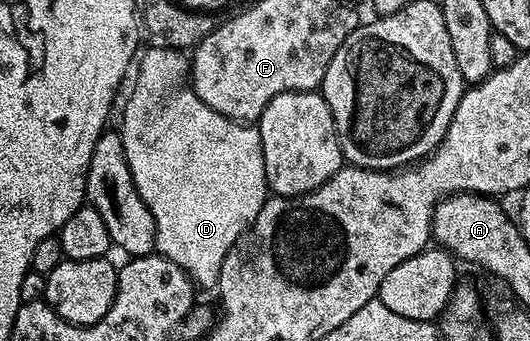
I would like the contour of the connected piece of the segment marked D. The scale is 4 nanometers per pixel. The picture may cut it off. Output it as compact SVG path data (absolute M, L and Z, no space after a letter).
M155 46L143 49L136 62L136 73L133 75L134 87L130 90L130 99L126 102L126 107L122 110L122 126L120 133L124 140L124 156L128 156L128 168L132 168L132 180L135 181L136 190L144 204L148 206L148 211L155 220L155 244L157 253L163 254L172 264L186 270L186 275L194 281L195 287L210 286L217 287L220 276L220 264L224 264L224 256L236 244L236 240L256 220L260 208L265 204L268 197L268 187L266 185L266 173L264 172L264 152L262 151L262 141L257 125L244 122L234 122L231 118L224 117L220 112L208 108L200 96L194 94L193 89L182 87L188 78L188 58L183 51L172 48L156 48Z

